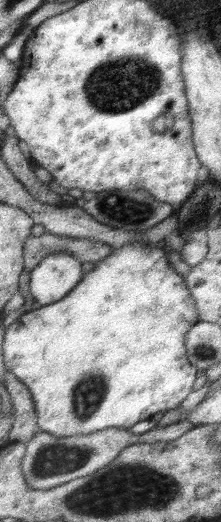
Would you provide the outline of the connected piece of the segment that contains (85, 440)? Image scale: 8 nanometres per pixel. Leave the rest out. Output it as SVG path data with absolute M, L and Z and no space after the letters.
M183 420L165 428L153 428L147 434L133 434L131 430L121 430L121 428L111 428L111 430L103 430L99 434L91 434L91 436L73 436L73 438L57 438L49 432L41 432L35 434L35 438L29 444L27 456L23 460L23 472L27 476L27 482L31 484L31 488L39 488L39 490L53 490L55 486L63 486L71 480L77 478L85 478L91 476L95 472L99 472L101 468L107 468L111 462L115 462L123 450L127 450L133 444L143 444L143 442L171 442L171 440L179 440L183 434L187 434L189 430L197 428L195 422L191 420Z

